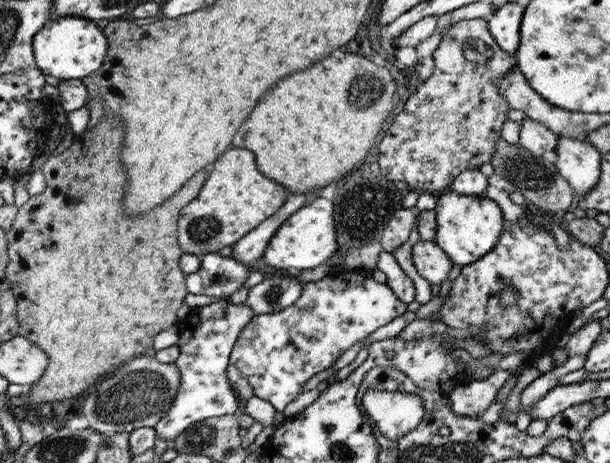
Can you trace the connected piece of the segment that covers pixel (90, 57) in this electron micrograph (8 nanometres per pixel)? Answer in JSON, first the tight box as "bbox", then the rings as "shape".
{"bbox":[33,17,107,80],"shape":[[[51,17],[33,41],[36,63],[46,76],[59,80],[82,79],[99,71],[107,60],[107,35],[91,20]]]}

